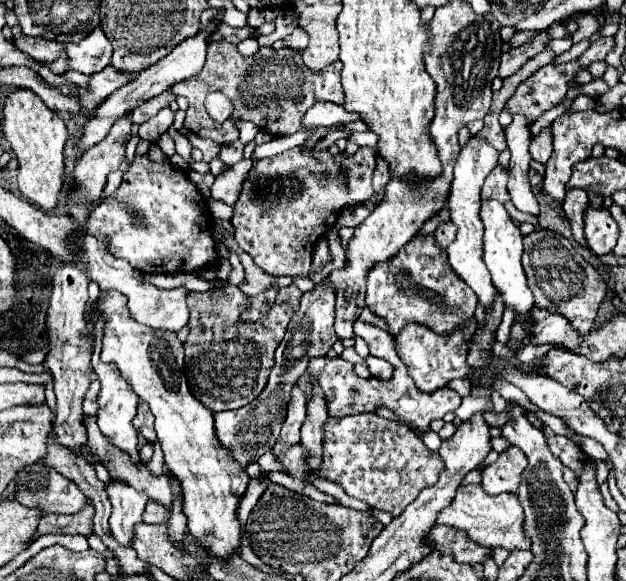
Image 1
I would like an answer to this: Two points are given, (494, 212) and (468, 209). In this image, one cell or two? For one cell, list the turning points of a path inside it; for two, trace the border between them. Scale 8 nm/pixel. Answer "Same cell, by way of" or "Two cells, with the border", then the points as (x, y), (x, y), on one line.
Two cells, with the border (483, 202), (480, 211), (480, 219), (484, 224), (483, 262), (486, 264), (488, 271), (490, 271), (492, 283), (498, 292)

